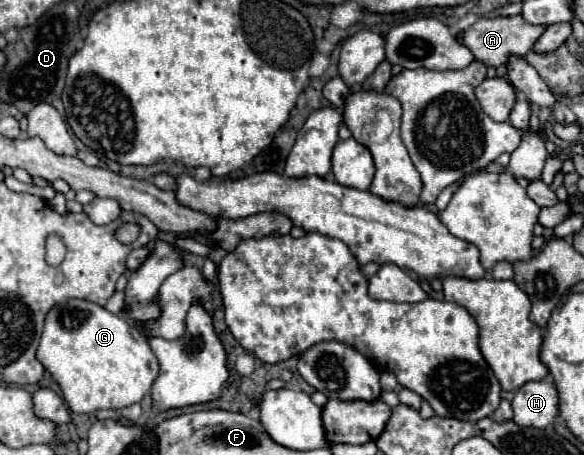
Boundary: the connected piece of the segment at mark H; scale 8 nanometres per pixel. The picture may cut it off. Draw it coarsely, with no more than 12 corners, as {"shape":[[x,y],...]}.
{"shape":[[529,381],[511,401],[513,421],[545,429],[559,413],[553,383]]}

